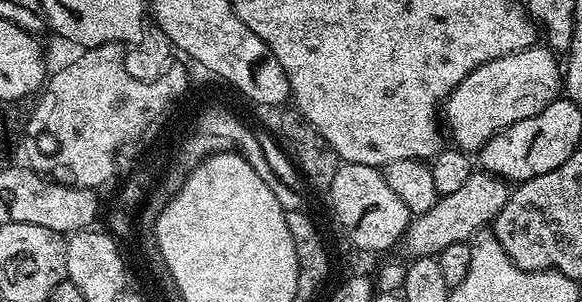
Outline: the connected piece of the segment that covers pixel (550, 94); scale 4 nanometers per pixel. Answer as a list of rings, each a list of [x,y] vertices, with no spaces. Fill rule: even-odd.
[[[532,46],[520,52],[509,54],[505,58],[485,62],[477,70],[468,74],[447,95],[446,100],[441,105],[441,116],[445,121],[446,131],[447,128],[451,131],[450,143],[468,154],[478,153],[484,142],[493,138],[501,130],[513,126],[513,122],[521,122],[521,118],[533,118],[533,114],[541,114],[541,110],[545,110],[545,106],[560,99],[563,78],[564,73],[561,71],[560,57],[546,46]]]

